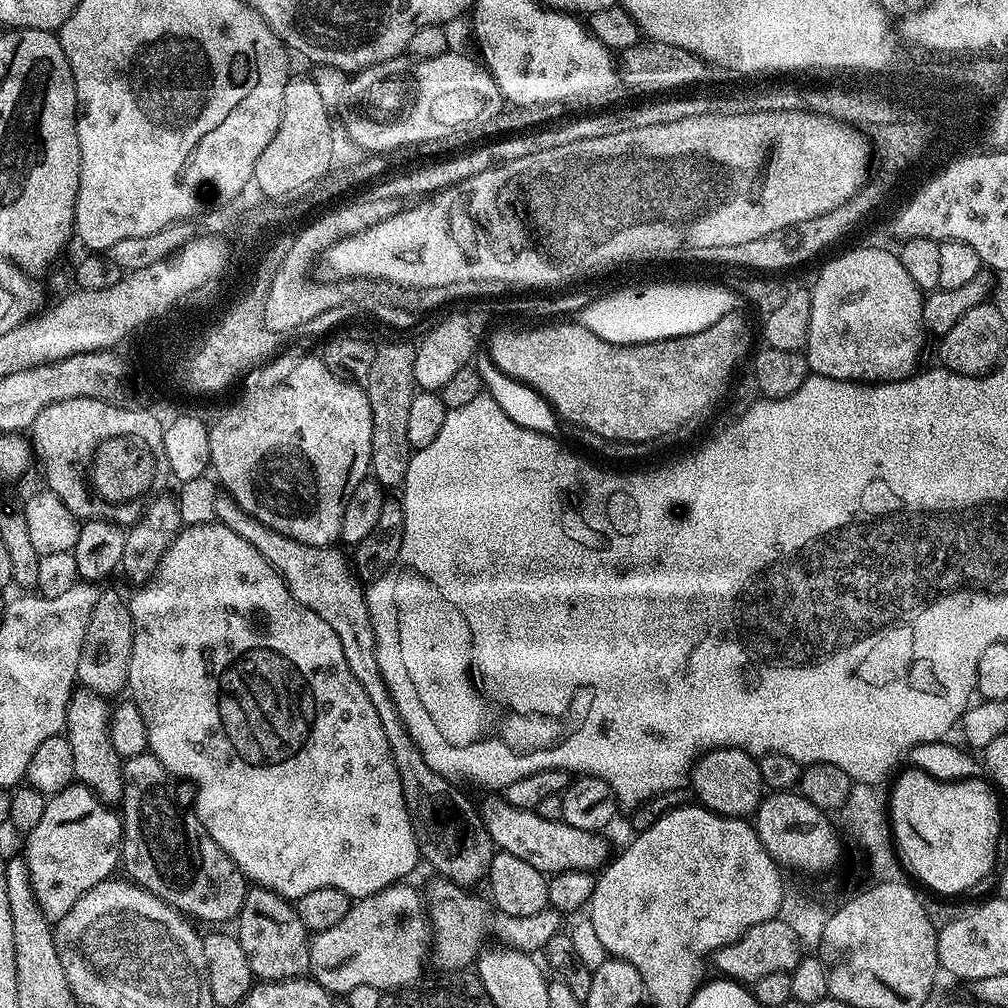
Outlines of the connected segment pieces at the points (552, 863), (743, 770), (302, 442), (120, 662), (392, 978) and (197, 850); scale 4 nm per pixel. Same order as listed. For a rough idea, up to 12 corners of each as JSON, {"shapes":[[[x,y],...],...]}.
{"shapes":[[[503,799],[479,805],[493,845],[534,870],[595,873],[599,832]],[[705,752],[692,766],[695,799],[748,818],[766,795],[757,757]],[[319,355],[243,377],[210,468],[258,522],[340,540],[367,391]],[[101,591],[76,679],[105,698],[127,689],[132,609]],[[408,882],[311,937],[329,994],[421,979],[426,909]],[[124,760],[122,868],[185,917],[235,921],[246,877],[176,804]]]}

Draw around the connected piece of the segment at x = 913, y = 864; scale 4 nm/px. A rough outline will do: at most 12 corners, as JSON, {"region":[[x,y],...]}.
{"region":[[906,768],[890,784],[899,858],[944,898],[997,867],[984,778]]}

